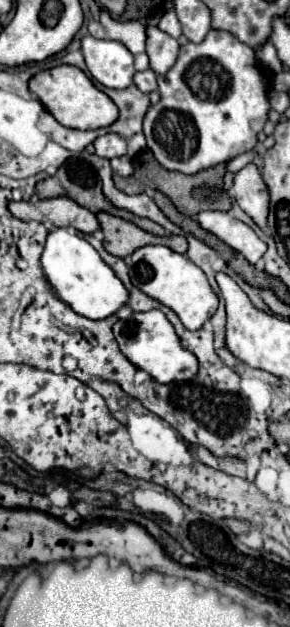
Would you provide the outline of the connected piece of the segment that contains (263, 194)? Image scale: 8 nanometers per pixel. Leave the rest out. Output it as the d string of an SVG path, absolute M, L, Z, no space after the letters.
M247 163L241 171L235 173L231 193L233 193L235 201L239 203L239 207L241 207L261 229L265 229L265 221L267 221L267 187L263 187L263 179L261 179L261 173L259 173L259 169L255 167L255 163Z

